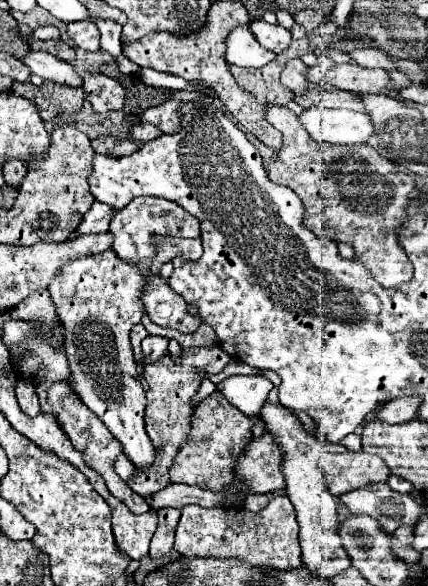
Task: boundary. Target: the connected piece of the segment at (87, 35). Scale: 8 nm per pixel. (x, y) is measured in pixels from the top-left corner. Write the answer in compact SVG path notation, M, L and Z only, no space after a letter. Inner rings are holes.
M92 21L68 23L68 37L80 49L86 49L86 51L98 51L100 49L100 31Z

